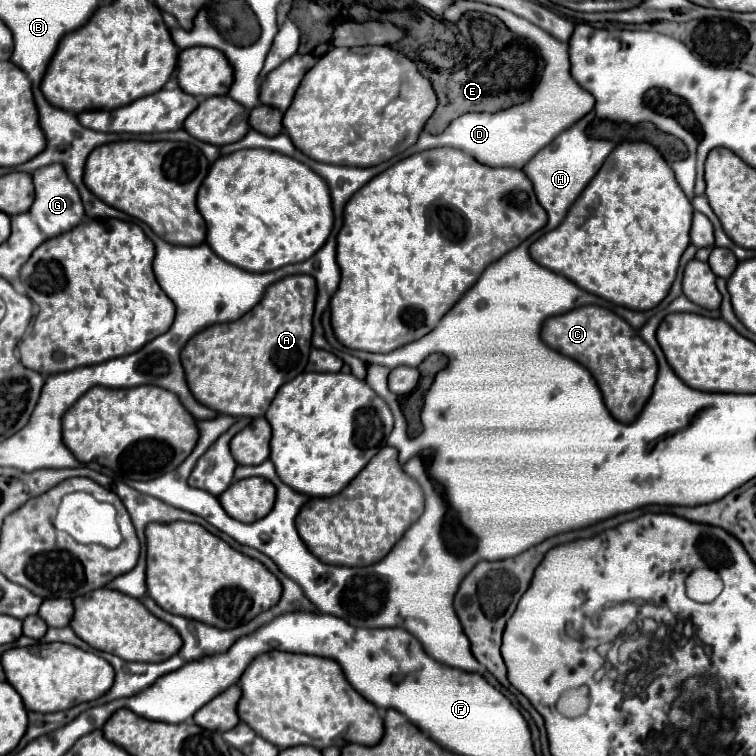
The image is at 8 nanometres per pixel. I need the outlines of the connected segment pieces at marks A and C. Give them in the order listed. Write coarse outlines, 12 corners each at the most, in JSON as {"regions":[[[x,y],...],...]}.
{"regions":[[[314,276],[182,350],[196,400],[264,416],[312,348]],[[580,306],[542,340],[580,362],[610,414],[644,408],[658,362],[612,310]]]}

